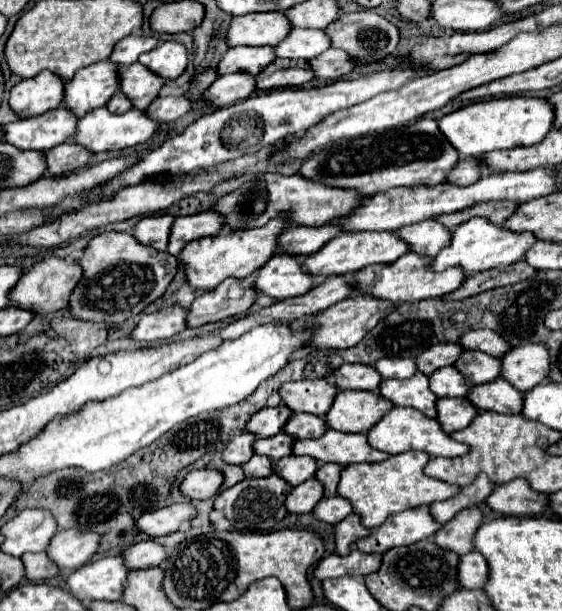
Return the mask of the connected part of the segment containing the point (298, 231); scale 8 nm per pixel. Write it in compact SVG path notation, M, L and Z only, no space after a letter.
M336 224L324 226L290 226L280 236L280 250L296 256L308 256L320 250L328 240L340 234Z

